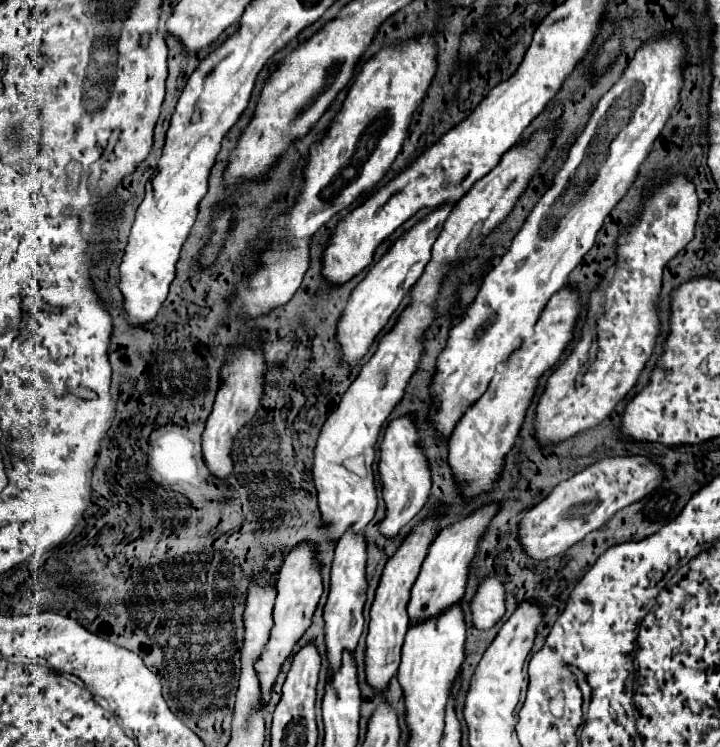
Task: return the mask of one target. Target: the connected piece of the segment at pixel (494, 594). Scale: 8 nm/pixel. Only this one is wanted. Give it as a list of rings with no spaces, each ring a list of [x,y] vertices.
[[[488,575],[478,583],[478,591],[470,603],[472,625],[480,631],[492,629],[506,613],[506,591],[498,577]]]

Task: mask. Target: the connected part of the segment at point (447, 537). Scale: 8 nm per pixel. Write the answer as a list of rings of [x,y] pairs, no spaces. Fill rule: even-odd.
[[[486,505],[486,507],[478,509],[472,517],[464,519],[462,523],[456,523],[456,525],[444,529],[434,539],[434,543],[430,545],[430,551],[422,563],[420,575],[410,593],[410,601],[408,601],[410,625],[438,617],[440,613],[444,613],[444,609],[450,609],[454,603],[458,603],[462,599],[464,589],[466,589],[470,561],[474,559],[478,541],[482,539],[484,529],[488,527],[488,523],[494,515],[496,515],[496,505]]]

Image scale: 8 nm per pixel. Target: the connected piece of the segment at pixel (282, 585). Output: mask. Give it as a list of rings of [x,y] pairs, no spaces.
[[[306,543],[306,545],[300,545],[300,549],[298,547],[292,549],[280,569],[278,595],[276,595],[276,603],[274,603],[274,611],[272,611],[272,619],[274,619],[272,635],[268,639],[268,645],[264,645],[264,653],[256,659],[256,671],[258,671],[260,687],[262,687],[262,697],[260,697],[262,707],[266,707],[270,703],[270,693],[272,693],[272,687],[278,679],[282,665],[294,651],[296,643],[302,639],[304,631],[312,625],[312,615],[320,601],[320,595],[322,595],[320,565],[316,563],[314,547],[310,547]]]

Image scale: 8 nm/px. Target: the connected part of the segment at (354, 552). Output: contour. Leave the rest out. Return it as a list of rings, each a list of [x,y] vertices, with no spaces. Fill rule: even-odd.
[[[346,533],[334,551],[332,561],[332,577],[330,577],[330,593],[324,605],[324,643],[326,643],[326,659],[328,659],[328,675],[336,673],[342,665],[342,653],[354,653],[356,643],[364,629],[364,591],[366,591],[366,541],[362,533]]]

